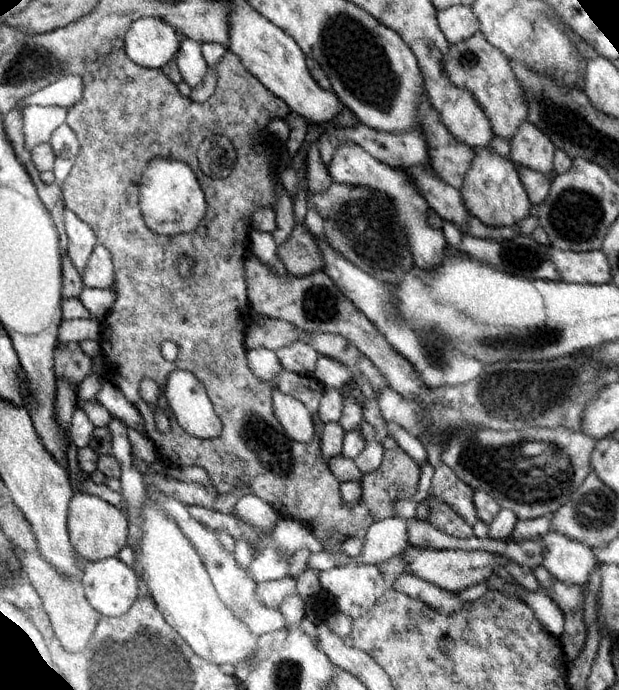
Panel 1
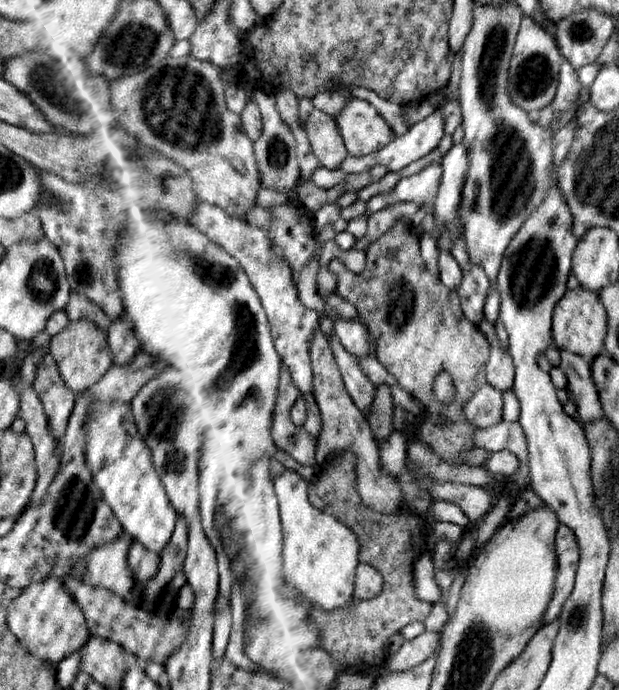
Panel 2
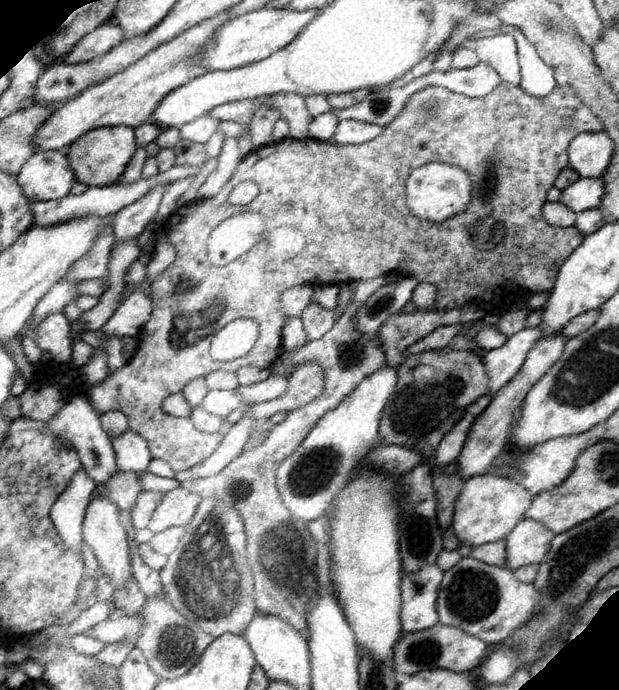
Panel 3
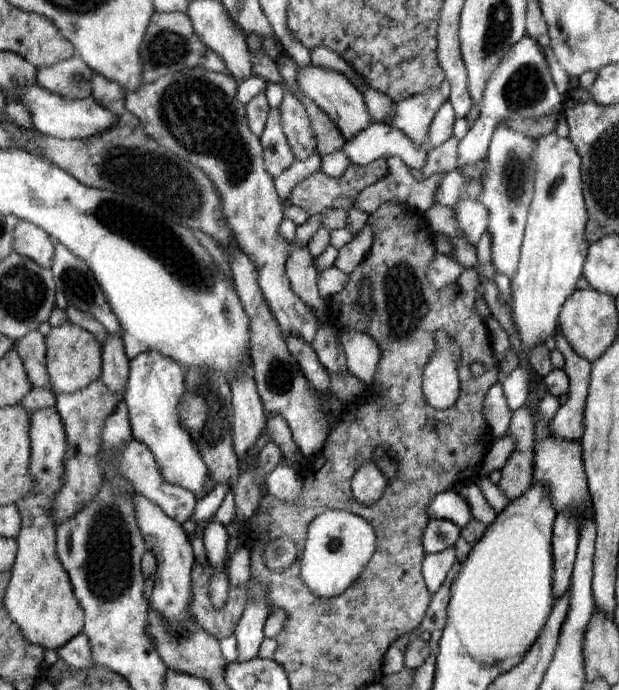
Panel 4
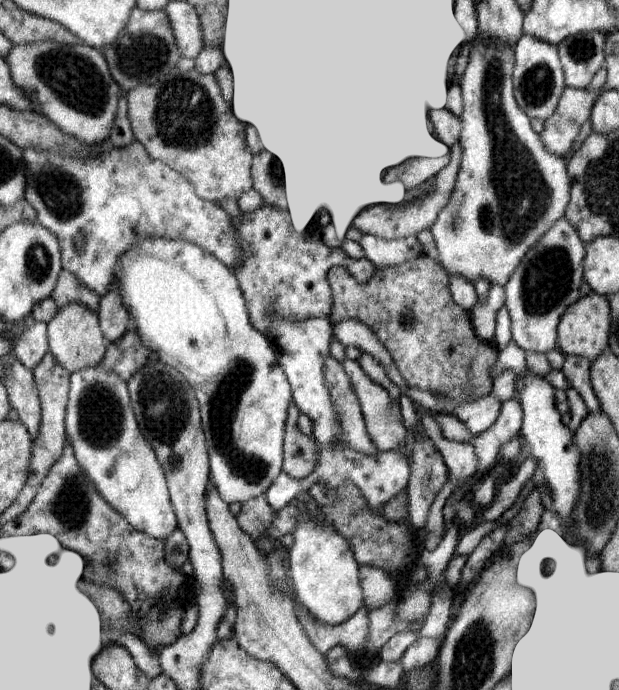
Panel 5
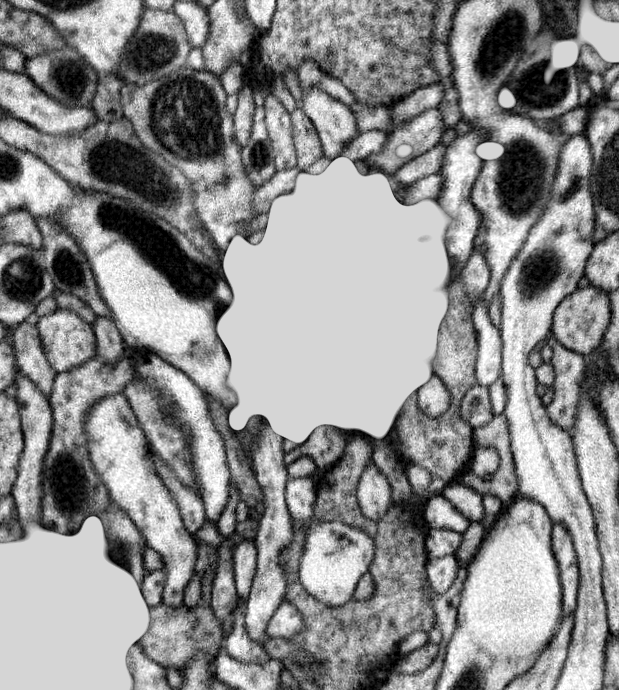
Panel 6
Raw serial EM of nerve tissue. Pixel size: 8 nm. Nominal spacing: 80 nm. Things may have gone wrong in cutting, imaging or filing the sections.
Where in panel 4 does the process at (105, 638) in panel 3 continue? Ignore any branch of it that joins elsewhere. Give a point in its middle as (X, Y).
(220, 33)

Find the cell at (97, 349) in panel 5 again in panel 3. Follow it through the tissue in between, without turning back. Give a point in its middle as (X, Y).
(488, 506)

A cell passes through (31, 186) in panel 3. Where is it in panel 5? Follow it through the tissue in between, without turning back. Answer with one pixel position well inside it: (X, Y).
(609, 263)

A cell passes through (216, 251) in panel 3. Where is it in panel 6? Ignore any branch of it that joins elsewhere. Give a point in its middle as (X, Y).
(434, 399)

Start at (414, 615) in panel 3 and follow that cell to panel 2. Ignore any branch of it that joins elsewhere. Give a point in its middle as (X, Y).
(29, 227)

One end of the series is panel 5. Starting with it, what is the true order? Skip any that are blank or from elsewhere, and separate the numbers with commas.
5, 2, 6, 4, 1, 3

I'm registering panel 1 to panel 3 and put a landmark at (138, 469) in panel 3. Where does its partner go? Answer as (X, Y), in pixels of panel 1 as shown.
(412, 529)

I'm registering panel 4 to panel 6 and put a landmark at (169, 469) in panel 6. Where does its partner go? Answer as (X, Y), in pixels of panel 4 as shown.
(161, 473)

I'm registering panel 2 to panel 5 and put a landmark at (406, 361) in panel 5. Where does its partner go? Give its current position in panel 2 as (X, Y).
(400, 354)

